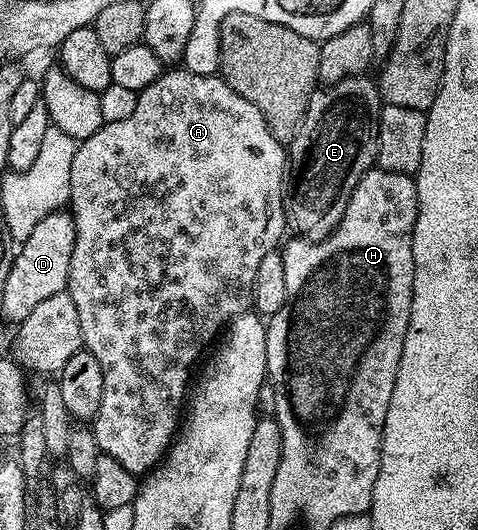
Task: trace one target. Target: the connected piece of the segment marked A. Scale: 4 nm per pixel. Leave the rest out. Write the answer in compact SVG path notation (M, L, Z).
M171 67L138 94L133 115L120 119L117 123L104 123L95 134L78 142L73 155L73 171L69 171L69 212L75 220L75 242L66 292L71 294L73 303L77 306L77 319L81 319L83 348L97 355L97 363L101 363L101 375L105 379L105 391L101 391L101 407L93 422L99 452L117 459L125 471L147 475L163 460L180 432L181 410L189 393L187 384L190 381L192 384L193 381L191 368L200 364L209 346L220 336L224 327L230 326L234 317L239 317L252 308L257 267L261 267L261 259L276 252L277 246L284 240L287 220L283 210L283 187L287 179L288 150L284 142L277 140L273 131L269 131L261 111L257 111L249 99L237 95L237 91L233 91L233 87L229 87L229 83L218 75L197 75L182 67Z

